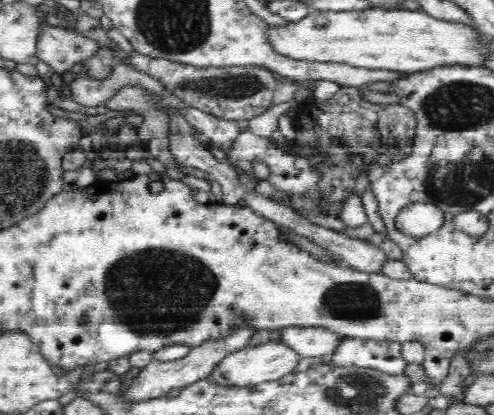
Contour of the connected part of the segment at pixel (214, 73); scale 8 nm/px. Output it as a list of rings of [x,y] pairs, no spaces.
[[[142,54],[129,56],[126,63],[135,66],[137,70],[145,74],[154,76],[164,86],[169,86],[169,92],[182,97],[190,105],[224,120],[238,121],[256,118],[274,106],[272,98],[277,86],[276,76],[274,72],[262,66],[195,68]]]

